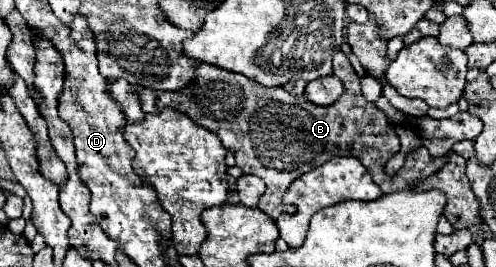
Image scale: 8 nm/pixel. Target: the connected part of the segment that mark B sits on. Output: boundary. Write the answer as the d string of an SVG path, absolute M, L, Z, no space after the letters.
M339 51L333 59L333 74L341 80L345 91L341 99L329 107L313 105L305 97L293 97L283 87L261 87L261 83L253 83L253 79L245 79L245 75L237 75L235 71L225 71L209 63L197 63L193 83L181 91L171 93L141 89L137 95L145 113L161 113L161 109L171 107L187 113L193 123L213 131L221 143L233 151L235 163L243 173L257 175L265 181L267 191L261 195L257 207L271 219L277 219L279 213L283 213L281 197L287 187L297 177L335 155L353 155L361 159L383 193L409 189L419 179L433 175L443 167L447 161L445 157L433 157L425 147L419 147L409 153L409 159L405 159L399 173L389 177L385 173L385 163L399 151L395 125L375 103L363 97L361 79L355 75L355 69L343 51Z

